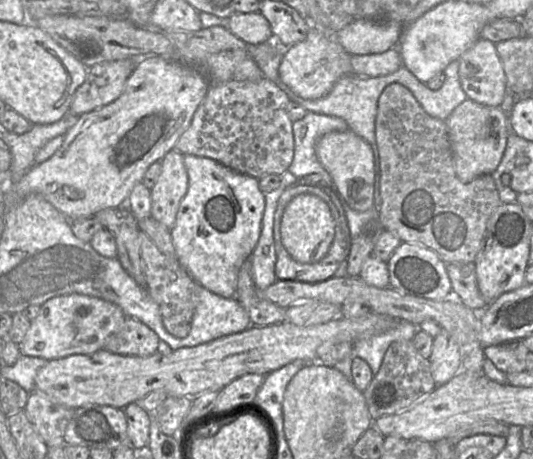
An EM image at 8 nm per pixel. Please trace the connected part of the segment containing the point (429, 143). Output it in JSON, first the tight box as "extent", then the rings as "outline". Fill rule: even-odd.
{"extent":[375,83,502,263],"outline":[[[393,83],[385,87],[379,96],[377,103],[377,115],[375,119],[375,139],[379,156],[380,203],[378,206],[378,219],[384,226],[385,230],[395,234],[402,242],[418,244],[435,251],[446,263],[474,263],[486,232],[487,222],[496,208],[502,203],[492,176],[481,175],[469,183],[461,182],[455,174],[452,147],[444,121],[429,116],[422,109],[410,90],[397,83]]]}

